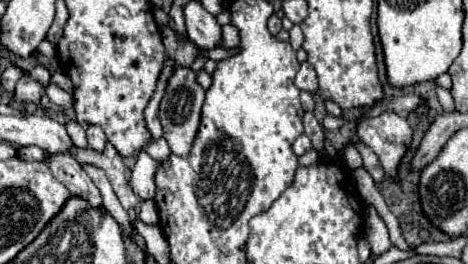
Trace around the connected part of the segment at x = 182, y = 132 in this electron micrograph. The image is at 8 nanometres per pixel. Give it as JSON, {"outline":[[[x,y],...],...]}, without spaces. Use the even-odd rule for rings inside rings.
{"outline":[[[177,65],[167,81],[165,95],[159,103],[159,119],[163,125],[163,137],[169,143],[173,155],[181,155],[181,157],[189,155],[195,135],[199,131],[203,101],[205,101],[205,89],[197,83],[197,71],[193,71],[191,67]]]}

